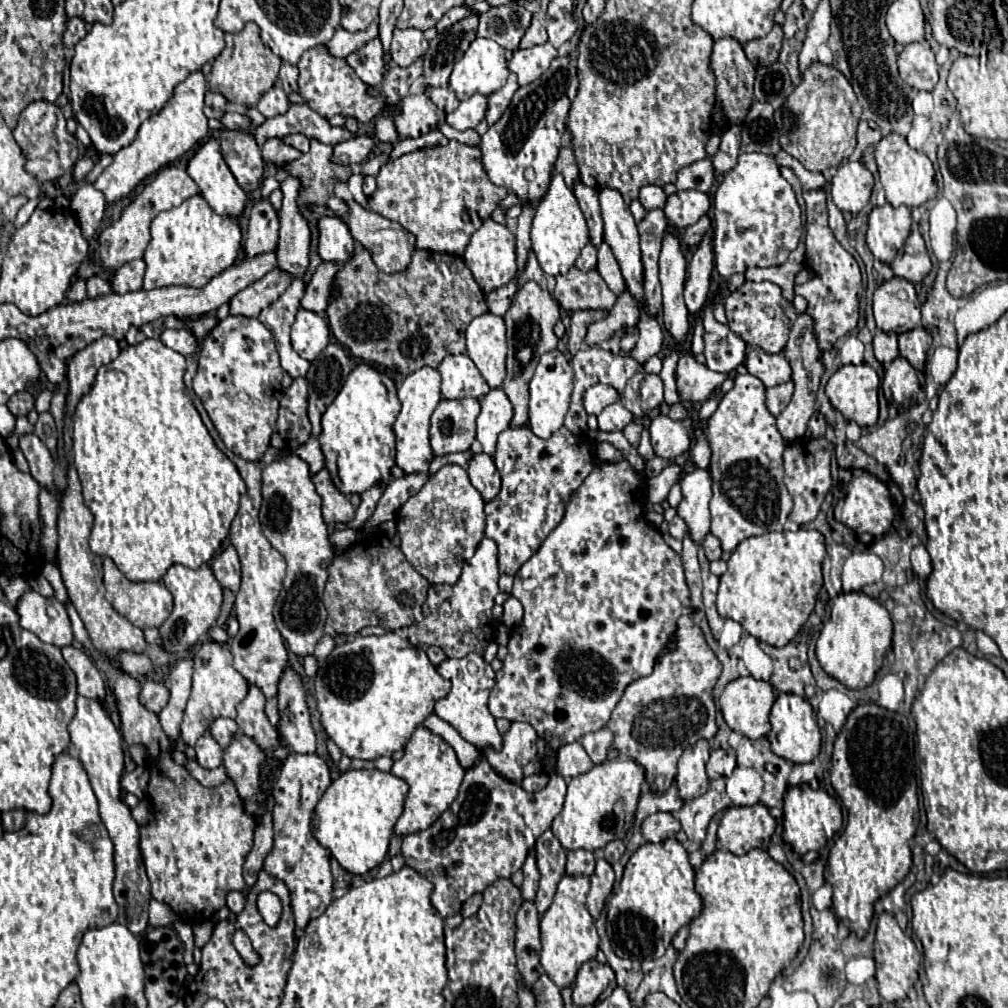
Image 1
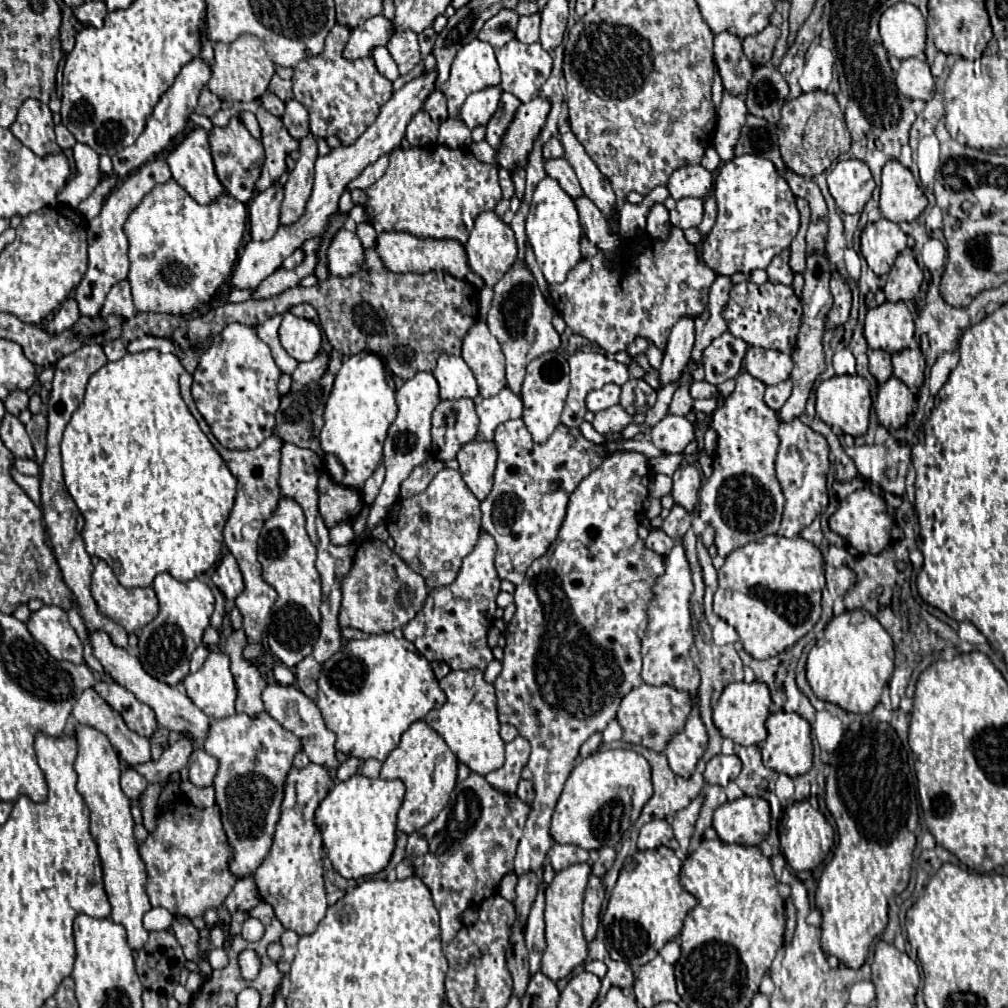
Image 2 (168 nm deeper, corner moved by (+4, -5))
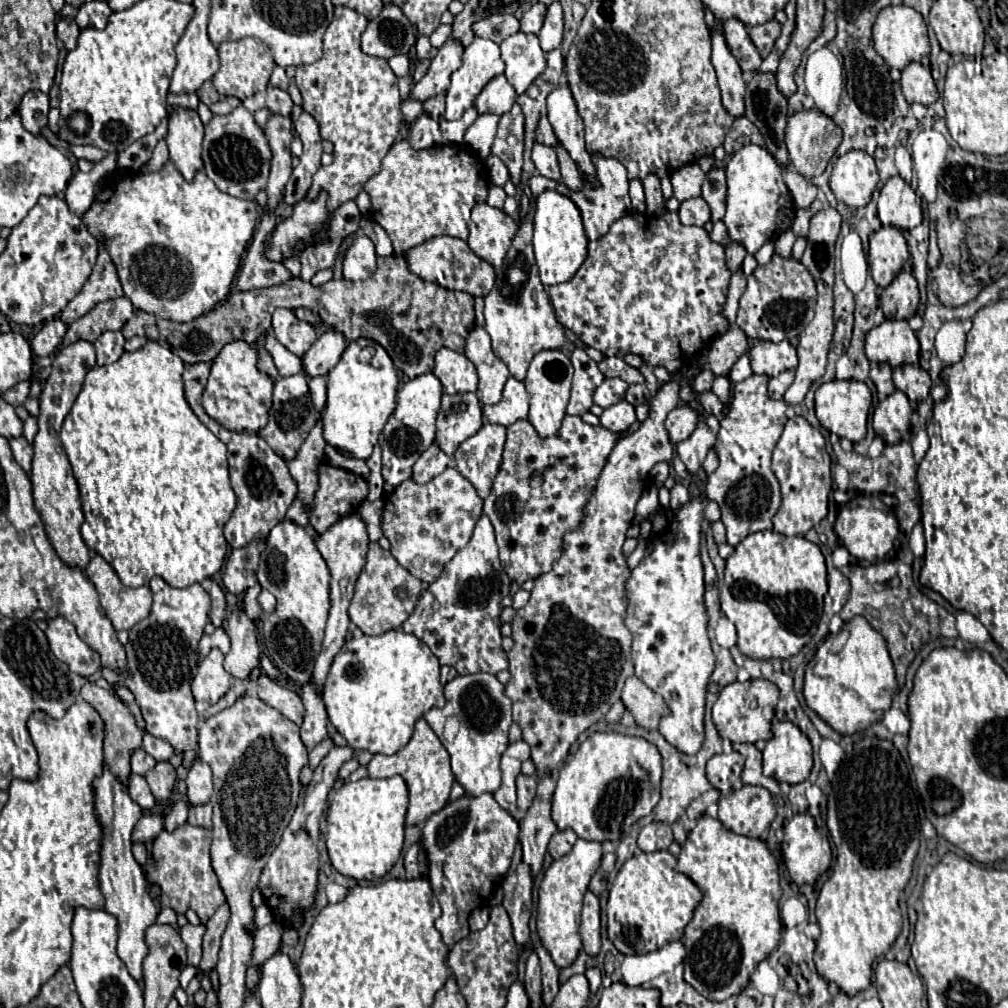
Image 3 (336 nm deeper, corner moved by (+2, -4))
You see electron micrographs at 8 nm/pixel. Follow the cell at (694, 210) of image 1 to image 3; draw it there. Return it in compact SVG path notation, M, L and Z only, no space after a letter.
M692 198L692 200L686 200L680 204L680 220L682 224L690 226L704 226L708 220L710 220L710 206L706 204L704 198Z

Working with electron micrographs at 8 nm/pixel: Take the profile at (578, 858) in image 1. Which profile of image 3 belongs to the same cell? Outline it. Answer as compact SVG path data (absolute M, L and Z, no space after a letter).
M558 830L552 838L550 838L550 844L548 844L548 852L552 854L554 860L566 856L570 850L572 850L572 844L576 842L576 834L572 830Z

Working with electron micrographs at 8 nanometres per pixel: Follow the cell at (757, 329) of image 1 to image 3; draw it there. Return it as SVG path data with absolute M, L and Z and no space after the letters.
M774 252L768 264L758 264L756 270L748 276L748 286L740 298L736 324L752 340L792 340L796 338L812 320L814 304L818 292L812 274L798 260L782 258Z

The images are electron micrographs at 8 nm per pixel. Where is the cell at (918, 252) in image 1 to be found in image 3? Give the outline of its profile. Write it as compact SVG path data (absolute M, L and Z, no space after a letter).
M902 270L900 276L882 292L880 308L888 320L908 320L916 314L920 302L918 284L912 272Z

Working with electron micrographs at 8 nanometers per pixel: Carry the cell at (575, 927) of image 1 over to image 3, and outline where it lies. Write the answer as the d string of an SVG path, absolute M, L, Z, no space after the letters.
M578 838L572 850L562 856L560 860L554 860L548 870L544 872L544 878L540 882L538 890L538 936L546 950L550 952L554 964L558 968L570 966L578 952L580 952L580 912L582 912L582 898L588 890L588 882L592 874L598 870L602 858L602 844L590 842L584 838Z

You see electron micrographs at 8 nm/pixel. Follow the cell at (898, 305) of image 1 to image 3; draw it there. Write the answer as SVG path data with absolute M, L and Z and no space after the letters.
M884 320L880 326L870 330L868 336L866 336L866 358L870 362L890 364L892 368L898 368L898 366L904 366L904 364L916 364L918 352L920 352L918 338L910 330L906 320Z

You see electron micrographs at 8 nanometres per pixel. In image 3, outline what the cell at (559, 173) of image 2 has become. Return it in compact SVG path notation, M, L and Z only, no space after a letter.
M534 144L532 148L532 162L536 166L536 170L552 180L560 180L560 168L558 168L558 160L556 160L556 150L552 146L544 146L544 144Z

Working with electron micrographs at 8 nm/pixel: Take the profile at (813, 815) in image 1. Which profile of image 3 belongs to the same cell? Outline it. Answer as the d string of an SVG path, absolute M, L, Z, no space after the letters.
M796 814L786 826L784 826L784 840L782 840L782 854L784 854L784 864L788 868L788 874L796 886L804 884L814 884L828 868L832 862L832 850L828 838L824 838L814 824L814 818L810 814Z

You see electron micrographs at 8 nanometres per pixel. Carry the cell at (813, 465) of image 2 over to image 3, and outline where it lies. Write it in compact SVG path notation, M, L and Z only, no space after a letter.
M794 416L786 422L784 432L772 452L772 470L782 488L782 504L776 516L772 518L774 532L780 532L784 536L804 536L810 528L818 526L820 520L828 514L828 494L832 490L832 476L830 476L830 454L824 448L826 448L824 436L816 428L812 428L804 418Z

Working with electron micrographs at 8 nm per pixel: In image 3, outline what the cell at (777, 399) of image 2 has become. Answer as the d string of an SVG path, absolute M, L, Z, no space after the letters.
M784 370L782 374L778 374L776 378L770 378L770 384L768 384L768 394L770 398L774 400L780 400L784 396L784 392L790 388L794 380L794 372L792 370Z

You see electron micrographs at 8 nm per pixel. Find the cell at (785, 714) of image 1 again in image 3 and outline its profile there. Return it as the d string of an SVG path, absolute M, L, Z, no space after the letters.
M772 722L772 738L764 748L764 776L800 784L812 770L810 740L792 722Z

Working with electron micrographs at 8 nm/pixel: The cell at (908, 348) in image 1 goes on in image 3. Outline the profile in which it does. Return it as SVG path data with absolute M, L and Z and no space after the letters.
M912 364L894 370L894 384L896 384L896 390L904 392L908 396L908 400L914 404L928 398L928 392L930 392L928 372L922 370L920 366L912 366Z

